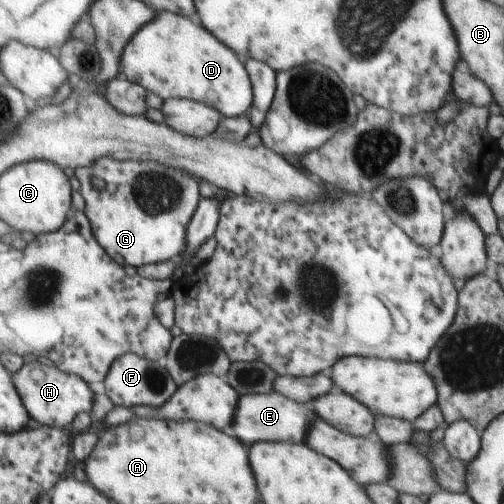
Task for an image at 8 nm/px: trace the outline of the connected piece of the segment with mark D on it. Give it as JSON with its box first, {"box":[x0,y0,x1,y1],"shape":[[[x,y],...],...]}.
{"box":[118,11,252,117],"shape":[[[158,11],[154,20],[146,22],[124,46],[121,60],[118,62],[121,74],[133,84],[145,91],[164,99],[187,99],[206,103],[214,107],[222,117],[243,116],[251,108],[252,90],[249,77],[242,62],[237,62],[235,54],[217,42],[207,30],[197,26],[197,20],[189,20],[171,11]]]}

